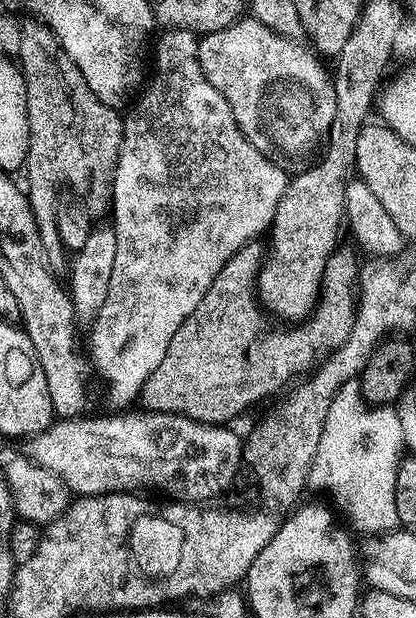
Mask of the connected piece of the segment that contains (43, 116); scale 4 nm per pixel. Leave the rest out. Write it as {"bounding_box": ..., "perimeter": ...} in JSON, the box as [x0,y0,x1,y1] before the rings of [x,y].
{"bounding_box":[16,16,123,269],"perimeter":[[[37,16],[25,17],[18,25],[21,37],[16,57],[25,78],[26,115],[29,117],[29,151],[24,164],[24,173],[28,175],[26,192],[40,233],[40,245],[46,254],[46,264],[52,269],[59,269],[67,266],[68,252],[56,229],[60,202],[58,190],[67,183],[94,199],[95,212],[105,207],[107,210],[112,199],[112,187],[109,182],[101,183],[98,176],[113,176],[119,149],[123,145],[123,116],[117,108],[96,97],[50,27]]]}

